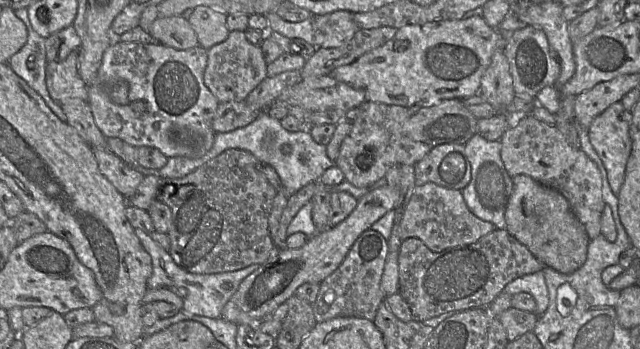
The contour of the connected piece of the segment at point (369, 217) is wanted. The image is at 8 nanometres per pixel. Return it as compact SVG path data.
M385 185L371 190L358 199L355 209L339 224L318 230L300 248L278 249L276 254L259 265L239 285L222 310L221 317L236 325L256 325L263 317L286 302L304 283L321 283L343 262L357 238L388 211L401 207L398 188Z

